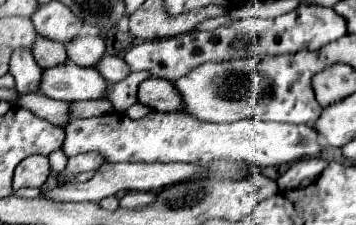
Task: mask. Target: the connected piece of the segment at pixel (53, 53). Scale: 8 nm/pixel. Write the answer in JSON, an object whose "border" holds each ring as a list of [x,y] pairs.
{"border":[[[43,36],[37,38],[37,42],[33,44],[33,56],[37,60],[37,64],[47,70],[47,68],[53,68],[53,66],[59,66],[59,64],[65,64],[69,58],[67,58],[67,50],[65,50],[65,44],[61,42],[51,42]]]}

